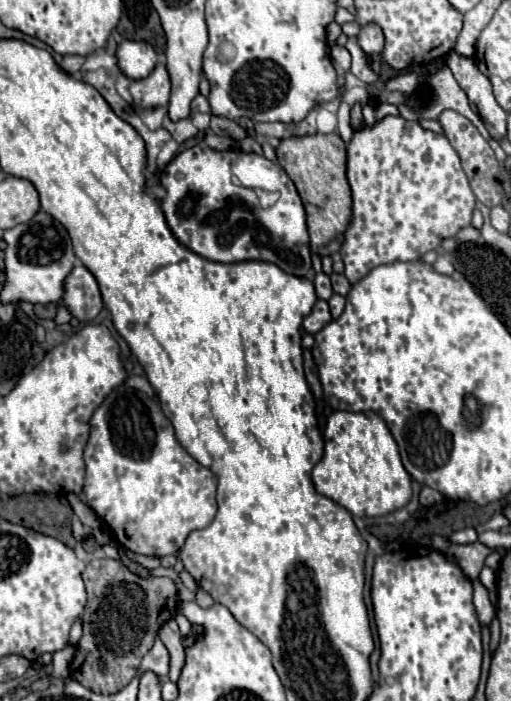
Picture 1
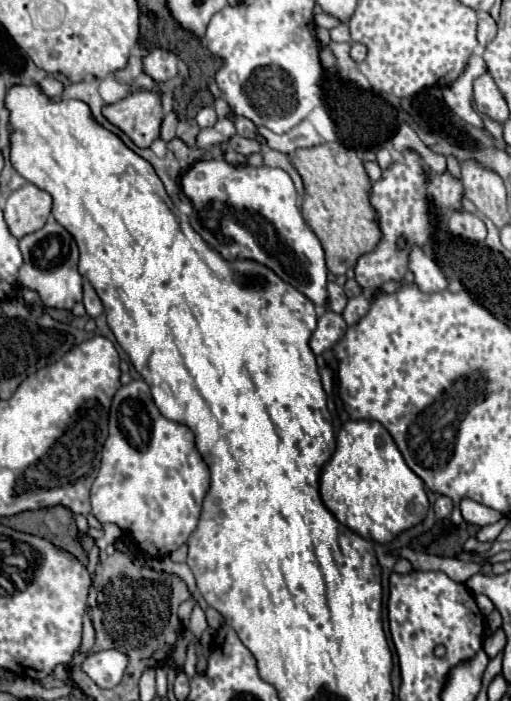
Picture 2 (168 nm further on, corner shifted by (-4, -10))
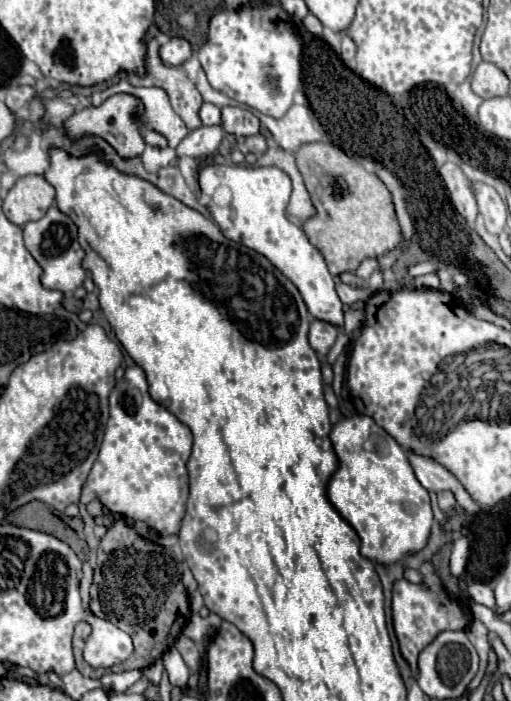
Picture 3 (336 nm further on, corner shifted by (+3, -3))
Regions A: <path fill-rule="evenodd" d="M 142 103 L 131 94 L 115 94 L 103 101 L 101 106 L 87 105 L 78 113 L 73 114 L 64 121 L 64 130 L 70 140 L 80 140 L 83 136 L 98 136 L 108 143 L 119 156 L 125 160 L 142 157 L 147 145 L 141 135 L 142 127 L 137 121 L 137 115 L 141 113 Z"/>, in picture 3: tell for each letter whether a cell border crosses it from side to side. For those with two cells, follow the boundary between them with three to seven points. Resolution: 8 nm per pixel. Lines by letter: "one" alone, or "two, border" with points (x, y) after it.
A: one

